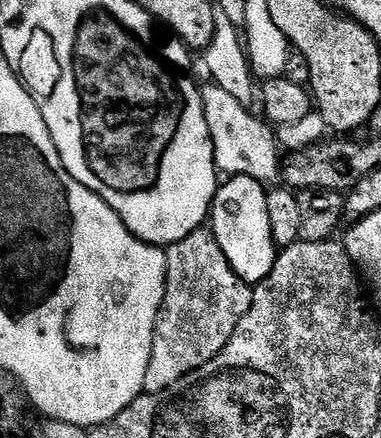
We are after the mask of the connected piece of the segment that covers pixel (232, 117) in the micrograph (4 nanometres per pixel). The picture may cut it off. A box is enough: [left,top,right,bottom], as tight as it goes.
[200,84,282,184]

